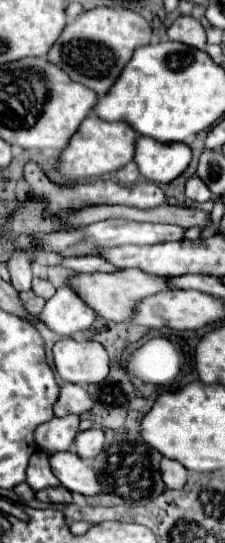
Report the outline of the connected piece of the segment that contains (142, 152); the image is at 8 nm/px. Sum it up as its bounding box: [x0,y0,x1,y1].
[134,136,192,184]

